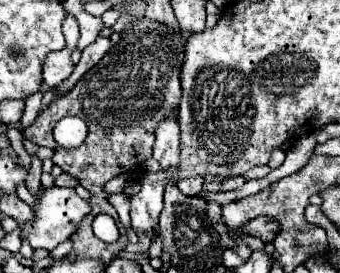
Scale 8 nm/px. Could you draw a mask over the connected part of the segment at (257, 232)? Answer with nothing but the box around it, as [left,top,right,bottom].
[228,216,280,242]

